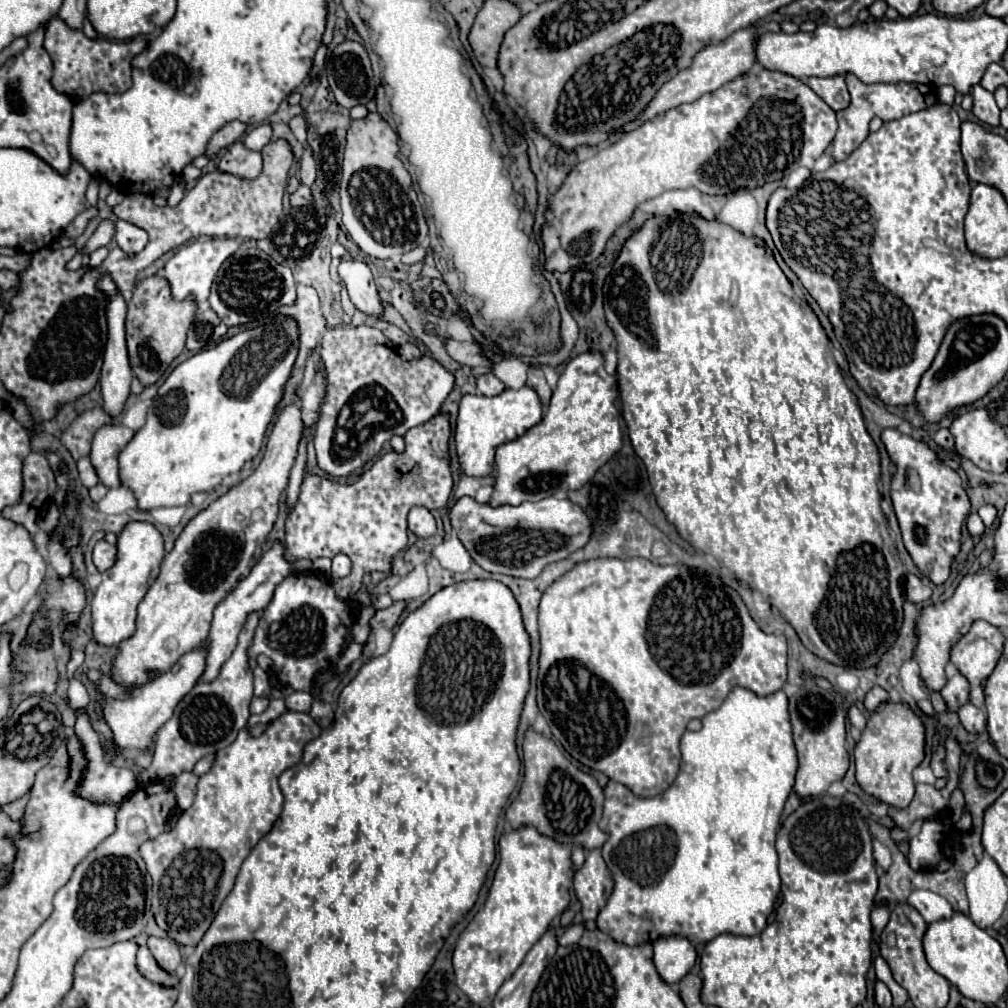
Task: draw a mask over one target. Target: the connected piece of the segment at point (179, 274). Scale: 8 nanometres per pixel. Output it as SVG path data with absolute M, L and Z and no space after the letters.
M209 238L209 240L195 240L185 244L179 252L175 252L169 262L163 268L163 276L169 280L173 296L177 300L187 298L191 292L195 294L197 302L205 302L213 284L213 278L217 276L221 264L239 248L239 244L231 238Z

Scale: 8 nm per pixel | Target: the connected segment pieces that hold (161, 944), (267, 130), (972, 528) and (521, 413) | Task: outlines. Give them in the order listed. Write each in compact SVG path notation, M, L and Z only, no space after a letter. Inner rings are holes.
M151 936L151 938L147 940L147 946L149 946L151 954L155 956L155 960L159 962L161 968L165 968L165 970L177 970L177 966L181 964L179 946L177 946L171 938Z
M261 124L261 126L253 128L253 130L245 136L243 144L245 144L247 148L251 148L251 150L261 150L269 140L271 140L271 126L269 126L269 124Z
M969 514L969 518L967 518L967 530L969 530L971 536L981 536L985 532L985 524L979 518L979 514Z
M529 386L521 390L503 390L501 394L489 398L483 394L467 394L461 398L459 416L455 424L455 448L459 464L467 476L485 476L493 470L493 454L499 444L519 438L529 428L541 422L543 408L537 392Z

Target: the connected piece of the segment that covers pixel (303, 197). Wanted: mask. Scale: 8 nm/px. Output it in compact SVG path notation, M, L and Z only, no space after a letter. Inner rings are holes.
M299 184L299 190L295 194L291 194L291 206L311 206L313 204L313 196L311 196L311 188L305 184Z

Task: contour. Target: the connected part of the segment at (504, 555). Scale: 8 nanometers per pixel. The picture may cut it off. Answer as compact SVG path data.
M465 496L451 508L451 524L471 558L481 568L515 578L537 578L545 566L569 558L593 536L593 524L583 508L569 498L559 496L499 508L477 504L473 498Z

